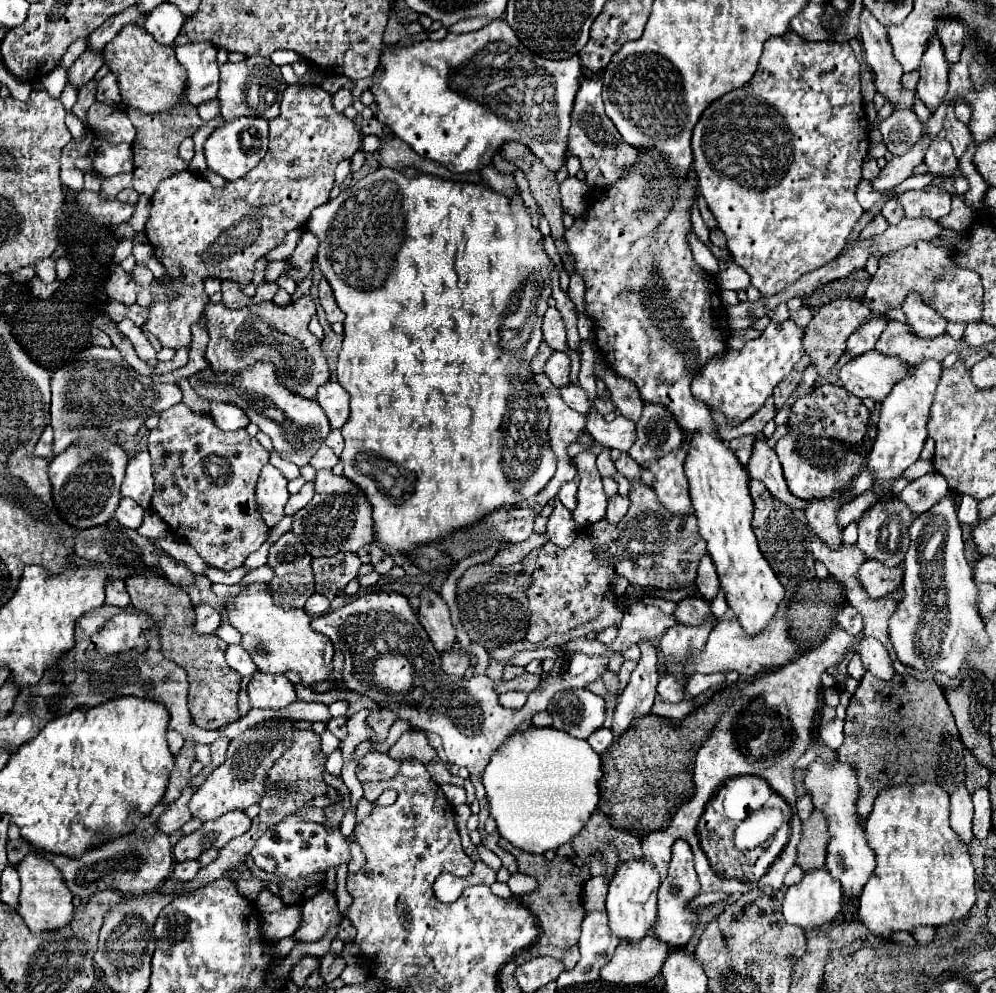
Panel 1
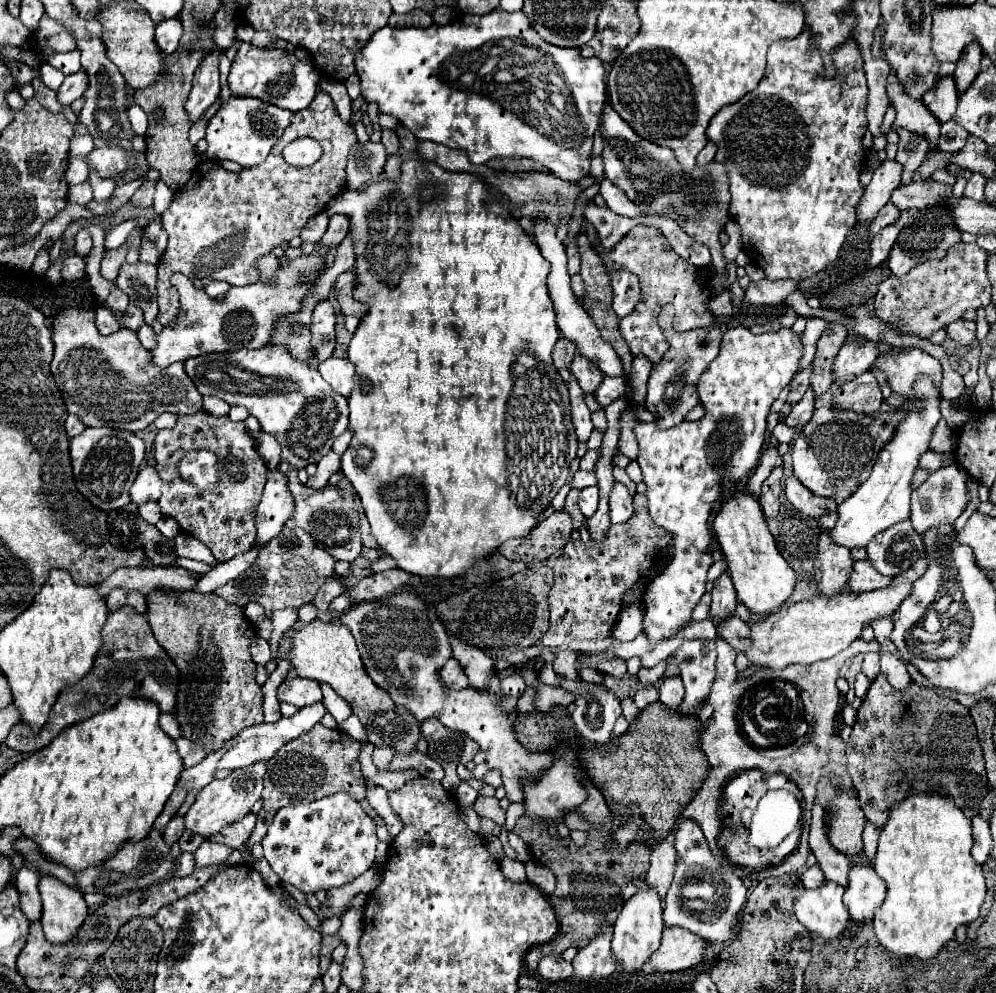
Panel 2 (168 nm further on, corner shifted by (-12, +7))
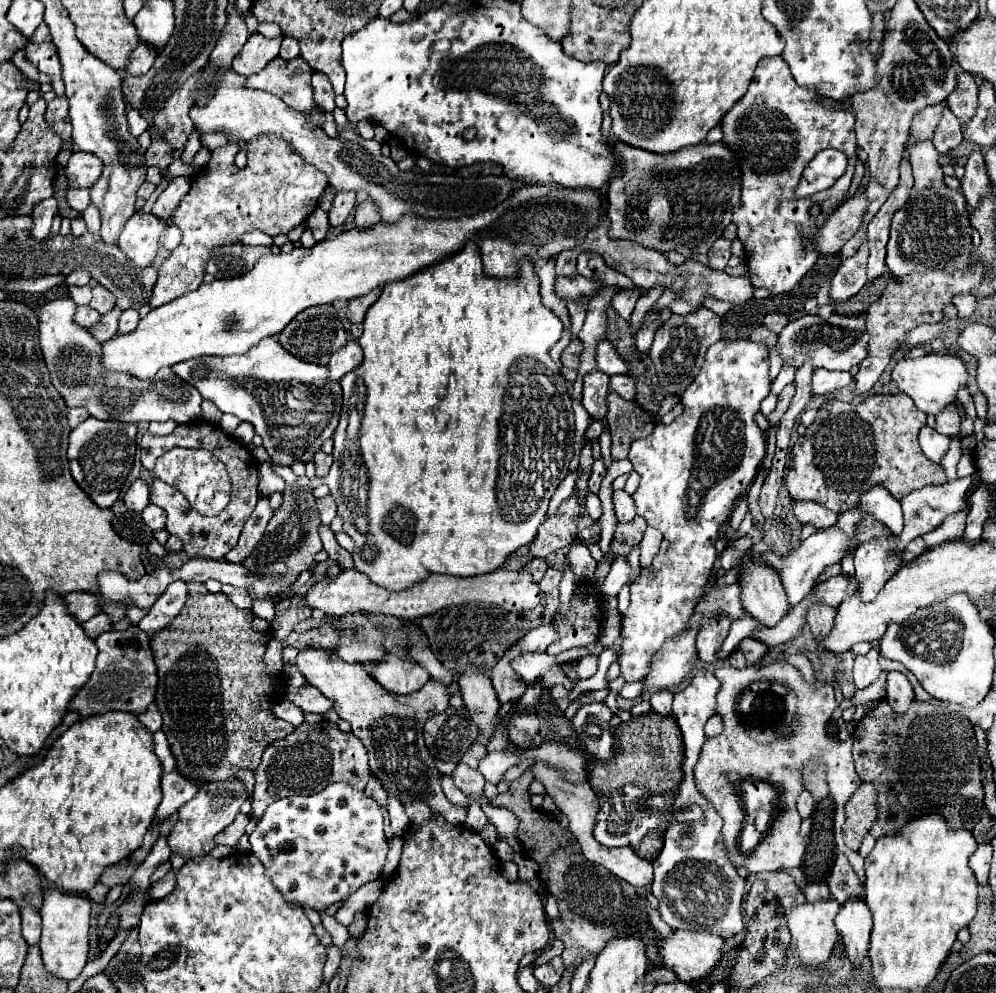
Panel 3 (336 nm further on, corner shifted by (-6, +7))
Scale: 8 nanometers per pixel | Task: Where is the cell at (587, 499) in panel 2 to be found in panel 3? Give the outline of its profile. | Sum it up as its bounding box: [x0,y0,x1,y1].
[584,492,602,520]

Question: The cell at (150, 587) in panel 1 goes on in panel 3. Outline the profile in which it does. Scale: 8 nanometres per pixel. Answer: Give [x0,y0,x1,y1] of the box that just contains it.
[150,582,294,782]

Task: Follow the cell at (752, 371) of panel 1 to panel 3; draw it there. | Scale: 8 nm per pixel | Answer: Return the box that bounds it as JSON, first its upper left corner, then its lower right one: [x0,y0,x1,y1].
[620,338,770,682]

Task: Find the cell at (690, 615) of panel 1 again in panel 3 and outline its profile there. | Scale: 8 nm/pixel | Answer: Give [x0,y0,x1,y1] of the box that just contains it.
[738,638,766,664]

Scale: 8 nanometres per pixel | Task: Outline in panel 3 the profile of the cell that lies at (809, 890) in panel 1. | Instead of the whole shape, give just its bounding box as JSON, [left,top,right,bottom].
[788,898,840,966]

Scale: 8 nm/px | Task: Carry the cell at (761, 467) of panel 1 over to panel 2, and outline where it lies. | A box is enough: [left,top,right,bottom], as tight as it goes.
[786,476,836,518]

